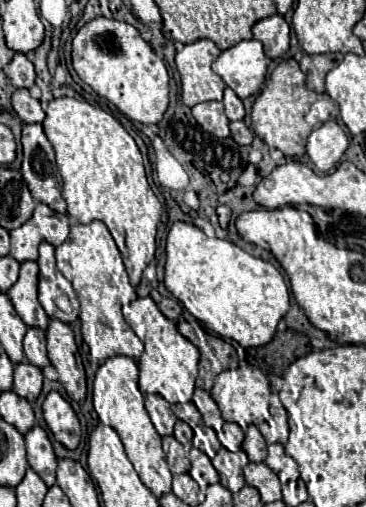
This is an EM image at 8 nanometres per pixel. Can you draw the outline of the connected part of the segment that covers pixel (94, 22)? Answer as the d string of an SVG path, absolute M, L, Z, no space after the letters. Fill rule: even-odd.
M95 17L73 37L73 69L101 97L109 99L131 121L159 123L169 105L169 75L165 61L151 49L139 31L117 19Z

